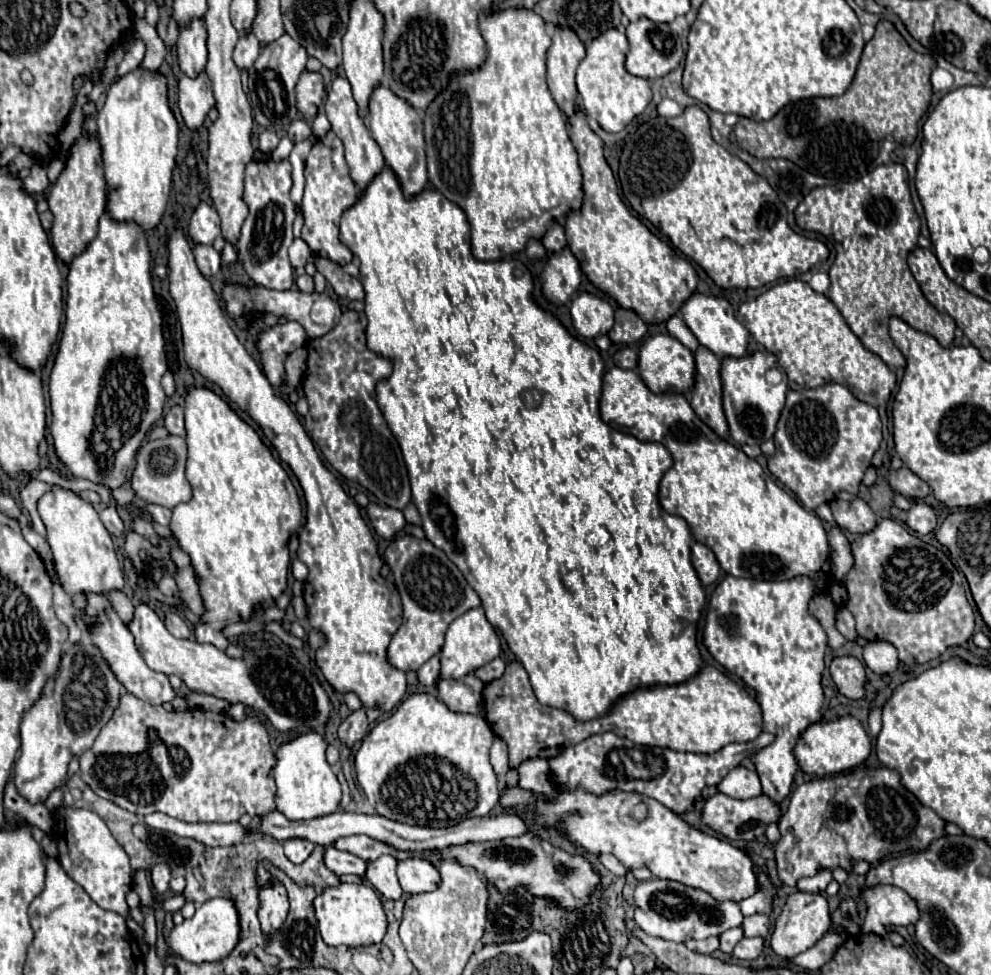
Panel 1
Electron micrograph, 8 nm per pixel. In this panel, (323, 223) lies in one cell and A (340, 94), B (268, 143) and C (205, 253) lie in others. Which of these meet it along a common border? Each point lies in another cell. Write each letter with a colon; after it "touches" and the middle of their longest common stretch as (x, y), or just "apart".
A: touches (345, 160)
B: apart
C: apart

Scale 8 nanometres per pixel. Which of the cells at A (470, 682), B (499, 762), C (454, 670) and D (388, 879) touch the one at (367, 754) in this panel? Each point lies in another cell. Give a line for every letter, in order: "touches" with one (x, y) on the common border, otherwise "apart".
A: touches (456, 711)
B: touches (491, 764)
C: apart
D: apart

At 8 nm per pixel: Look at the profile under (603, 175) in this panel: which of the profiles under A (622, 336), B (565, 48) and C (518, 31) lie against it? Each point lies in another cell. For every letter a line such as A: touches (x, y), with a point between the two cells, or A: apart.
A: touches (634, 312)
B: touches (573, 112)
C: touches (579, 167)

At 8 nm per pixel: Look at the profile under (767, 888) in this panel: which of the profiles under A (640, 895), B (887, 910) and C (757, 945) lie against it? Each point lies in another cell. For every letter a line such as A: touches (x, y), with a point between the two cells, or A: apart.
A: touches (740, 909)
B: apart
C: apart

